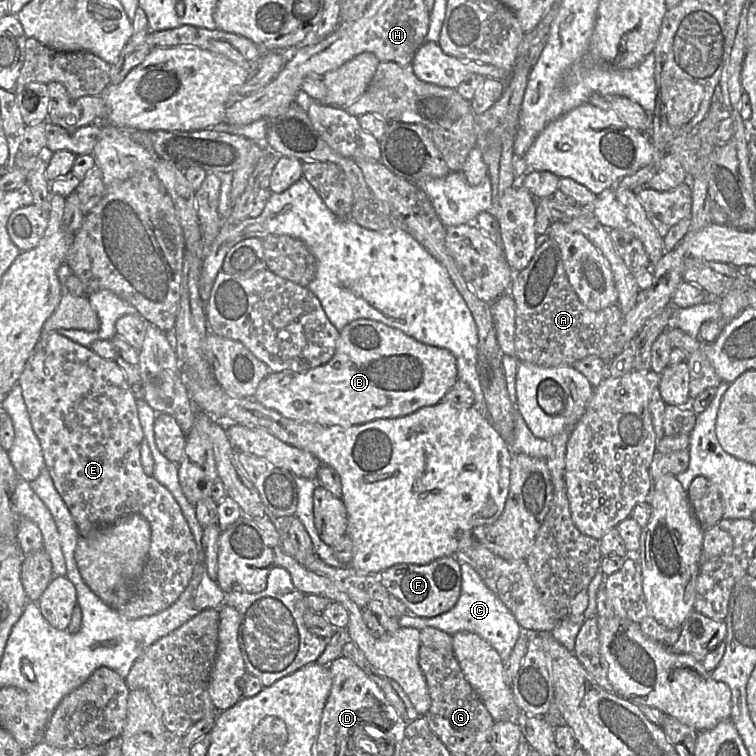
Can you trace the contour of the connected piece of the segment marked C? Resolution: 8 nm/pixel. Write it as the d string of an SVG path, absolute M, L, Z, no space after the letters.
M460 562L461 592L455 606L438 616L427 618L419 616L401 616L400 627L422 630L426 627L436 628L449 635L458 632L471 632L486 640L499 654L503 662L507 661L522 633L522 629L504 603L486 586L479 574L467 563Z

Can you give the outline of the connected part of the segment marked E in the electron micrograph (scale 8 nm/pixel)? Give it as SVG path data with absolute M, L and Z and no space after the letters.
M54 332L48 336L45 346L31 355L18 383L45 465L77 525L79 536L88 536L131 514L142 515L150 525L151 544L142 573L132 587L131 599L116 610L129 619L138 619L167 609L179 598L192 577L198 560L197 546L173 495L143 470L141 443L144 433L138 417L137 399L123 370L115 361L106 360L91 348Z

